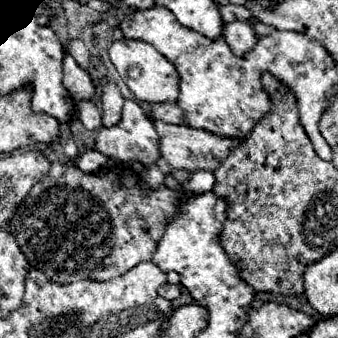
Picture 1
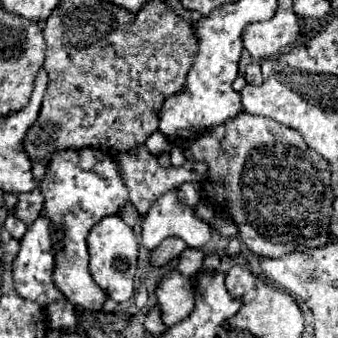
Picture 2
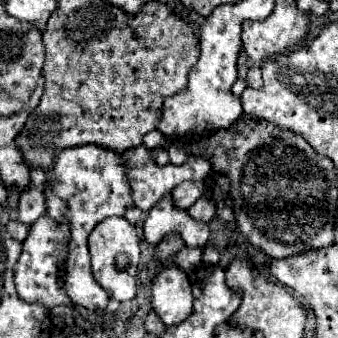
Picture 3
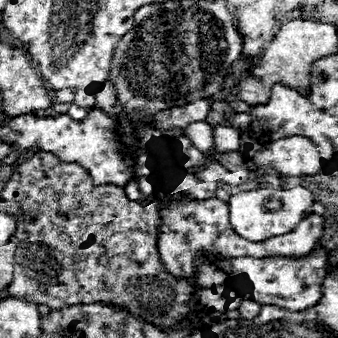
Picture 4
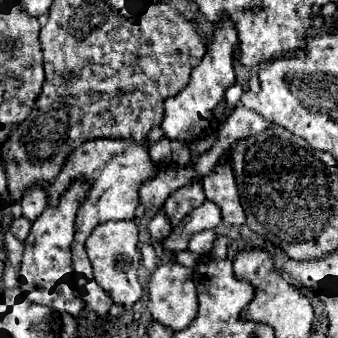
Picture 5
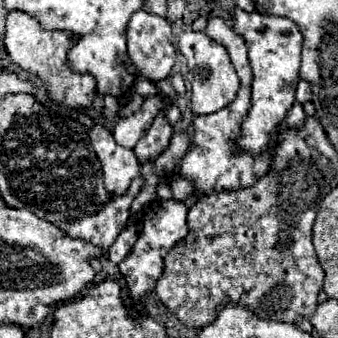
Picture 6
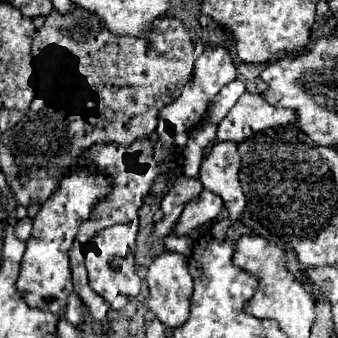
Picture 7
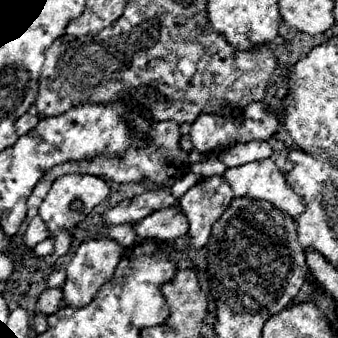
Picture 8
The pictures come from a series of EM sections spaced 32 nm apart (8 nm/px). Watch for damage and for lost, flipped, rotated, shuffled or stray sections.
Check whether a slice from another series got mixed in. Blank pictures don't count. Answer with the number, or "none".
none

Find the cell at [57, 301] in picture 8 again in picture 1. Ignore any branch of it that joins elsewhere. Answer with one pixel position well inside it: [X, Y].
[77, 50]

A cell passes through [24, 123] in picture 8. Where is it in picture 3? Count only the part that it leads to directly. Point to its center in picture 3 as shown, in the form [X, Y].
[18, 230]

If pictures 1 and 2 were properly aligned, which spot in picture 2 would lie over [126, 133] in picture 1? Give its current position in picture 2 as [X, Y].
[173, 224]

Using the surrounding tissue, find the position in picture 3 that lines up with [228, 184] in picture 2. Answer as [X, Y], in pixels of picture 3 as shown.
[228, 183]

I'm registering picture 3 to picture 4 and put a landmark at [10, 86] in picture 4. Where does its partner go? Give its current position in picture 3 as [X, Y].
[269, 26]

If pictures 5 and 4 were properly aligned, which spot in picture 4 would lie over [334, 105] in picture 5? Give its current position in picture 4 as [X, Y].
[84, 10]

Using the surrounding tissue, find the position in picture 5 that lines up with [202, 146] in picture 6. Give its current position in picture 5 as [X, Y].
[134, 187]

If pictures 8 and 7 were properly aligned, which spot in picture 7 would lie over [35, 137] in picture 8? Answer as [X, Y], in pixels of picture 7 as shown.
[41, 231]

